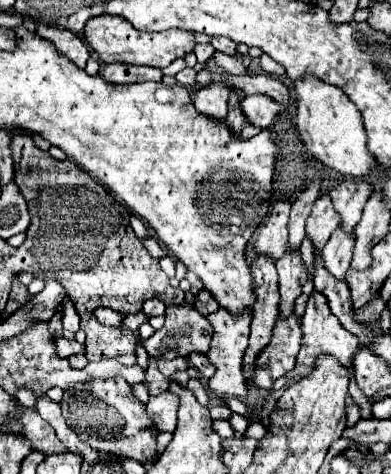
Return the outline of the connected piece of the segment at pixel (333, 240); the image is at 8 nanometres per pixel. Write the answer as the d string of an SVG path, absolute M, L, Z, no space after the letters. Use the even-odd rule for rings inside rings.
M339 226L335 234L331 234L327 246L323 246L323 260L329 272L343 280L345 272L351 264L351 246L355 246L355 234L343 234L343 228Z

